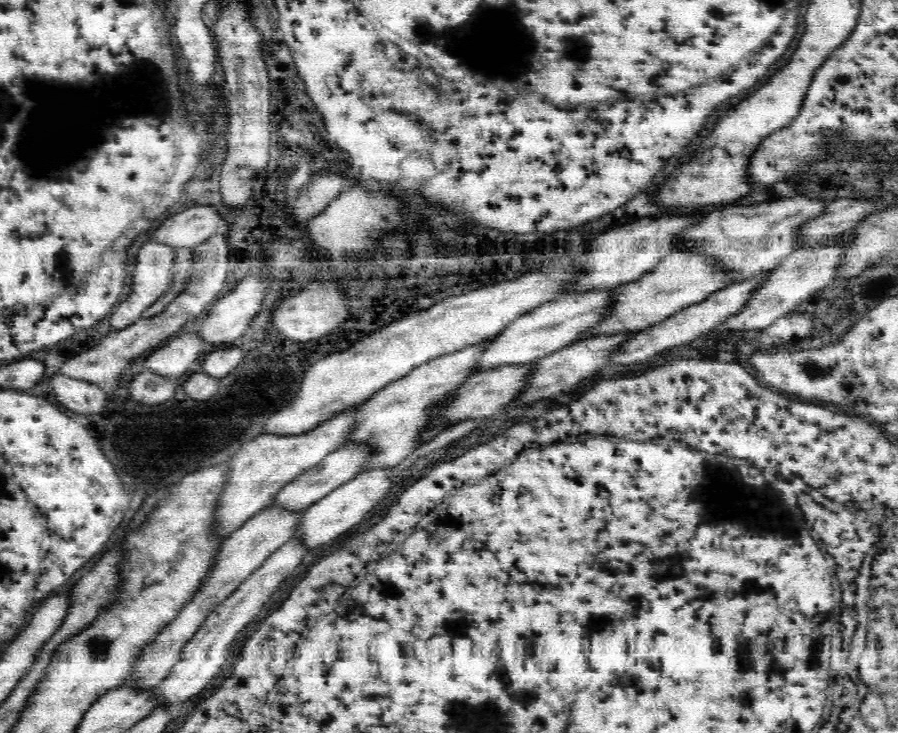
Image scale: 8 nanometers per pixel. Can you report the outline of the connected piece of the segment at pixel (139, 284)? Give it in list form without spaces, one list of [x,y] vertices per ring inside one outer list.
[[[152,240],[140,247],[138,254],[136,254],[134,274],[132,274],[132,292],[126,298],[126,302],[122,302],[116,308],[116,312],[112,314],[112,328],[116,328],[116,330],[124,329],[129,324],[136,322],[141,318],[141,314],[146,310],[146,307],[153,305],[169,289],[175,251],[176,248],[164,246]]]

